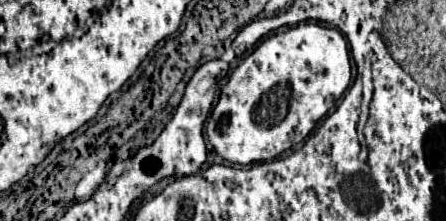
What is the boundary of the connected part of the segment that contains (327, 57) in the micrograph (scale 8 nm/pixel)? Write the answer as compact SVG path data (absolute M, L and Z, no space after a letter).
M310 20L264 39L242 65L234 69L220 91L220 99L208 117L206 135L214 151L234 165L270 161L302 143L316 123L334 107L350 85L350 55L338 29Z

